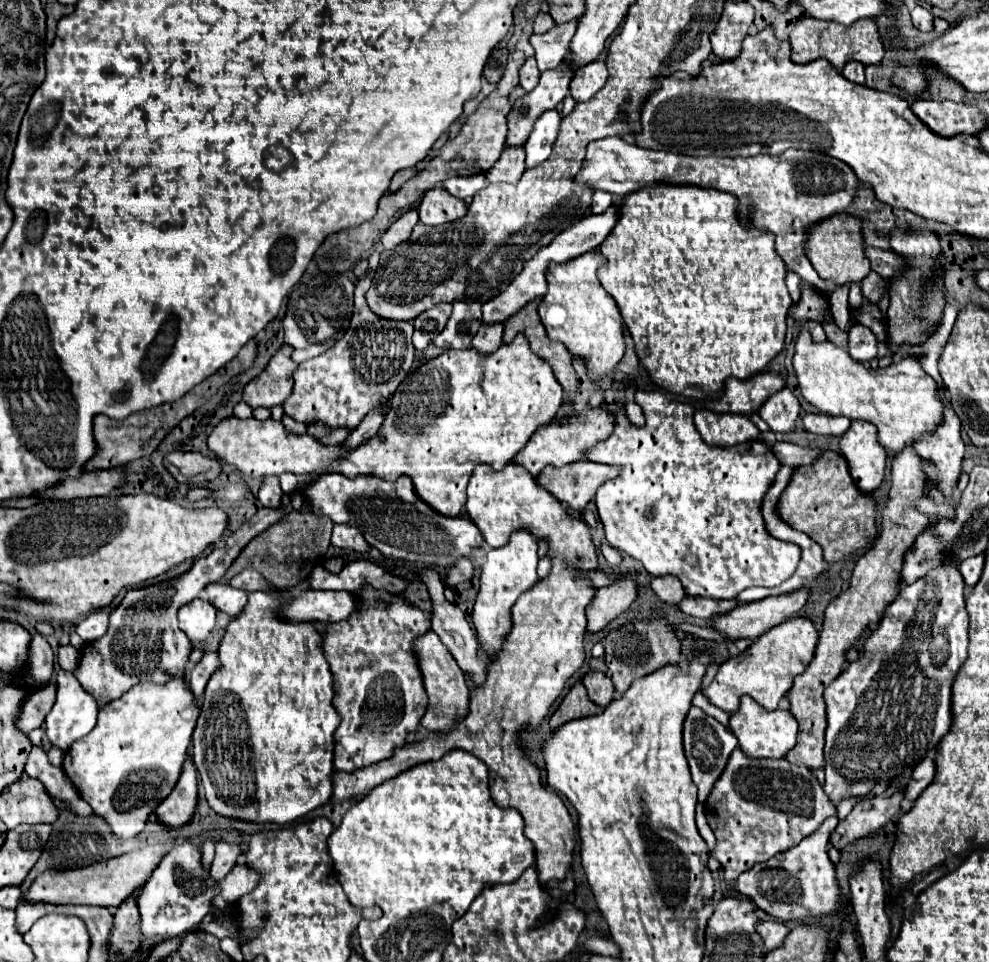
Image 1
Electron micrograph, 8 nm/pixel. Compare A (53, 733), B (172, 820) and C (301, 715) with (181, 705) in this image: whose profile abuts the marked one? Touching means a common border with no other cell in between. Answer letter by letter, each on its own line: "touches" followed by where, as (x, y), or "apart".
A: touches (87, 733)
B: touches (175, 785)
C: touches (193, 730)

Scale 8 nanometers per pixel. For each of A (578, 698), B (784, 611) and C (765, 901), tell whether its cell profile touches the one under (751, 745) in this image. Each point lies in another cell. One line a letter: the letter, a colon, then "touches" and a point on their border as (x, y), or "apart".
A: apart
B: apart
C: apart

